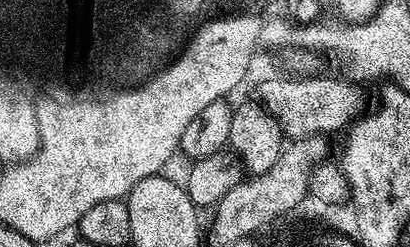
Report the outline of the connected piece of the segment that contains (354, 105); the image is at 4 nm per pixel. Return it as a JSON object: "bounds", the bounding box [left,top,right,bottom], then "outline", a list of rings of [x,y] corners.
{"bounds":[258,78,367,139],"outline":[[[266,78],[258,86],[263,110],[273,118],[287,139],[307,138],[313,134],[330,136],[333,130],[343,131],[362,117],[367,109],[363,88],[357,81],[345,78]]]}

